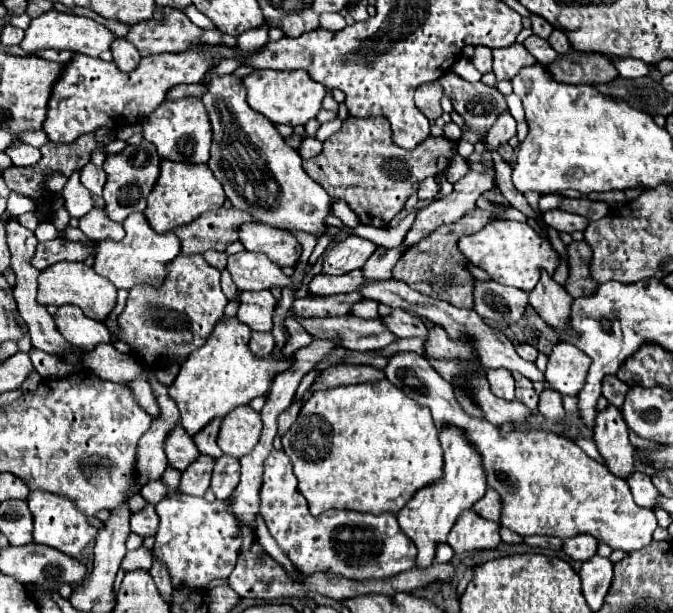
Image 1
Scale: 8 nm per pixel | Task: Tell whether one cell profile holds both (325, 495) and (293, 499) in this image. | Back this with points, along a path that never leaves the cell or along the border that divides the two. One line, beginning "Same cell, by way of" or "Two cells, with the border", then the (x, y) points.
Two cells, with the border (283, 450), (292, 462), (293, 474), (296, 476), (298, 489), (307, 499), (312, 515), (318, 516), (330, 509), (347, 509), (374, 515), (395, 514)

